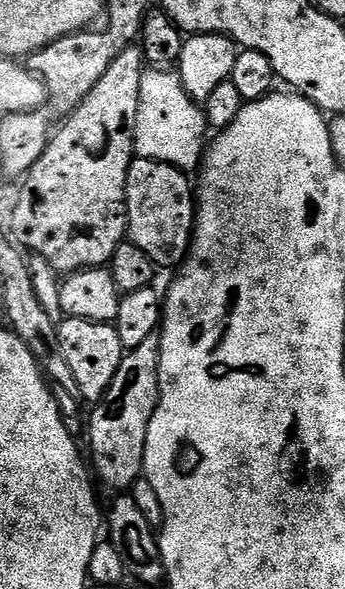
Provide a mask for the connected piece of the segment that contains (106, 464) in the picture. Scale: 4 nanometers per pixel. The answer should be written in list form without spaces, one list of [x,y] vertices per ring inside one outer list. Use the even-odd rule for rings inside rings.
[[[155,335],[144,339],[140,347],[123,352],[122,362],[116,371],[116,379],[108,387],[108,391],[102,396],[102,400],[93,406],[88,413],[88,435],[90,433],[90,465],[95,478],[101,481],[113,492],[122,493],[129,490],[135,481],[143,474],[143,459],[146,444],[148,443],[148,423],[152,423],[152,415],[158,406],[158,372],[160,371],[160,347],[161,336]]]

